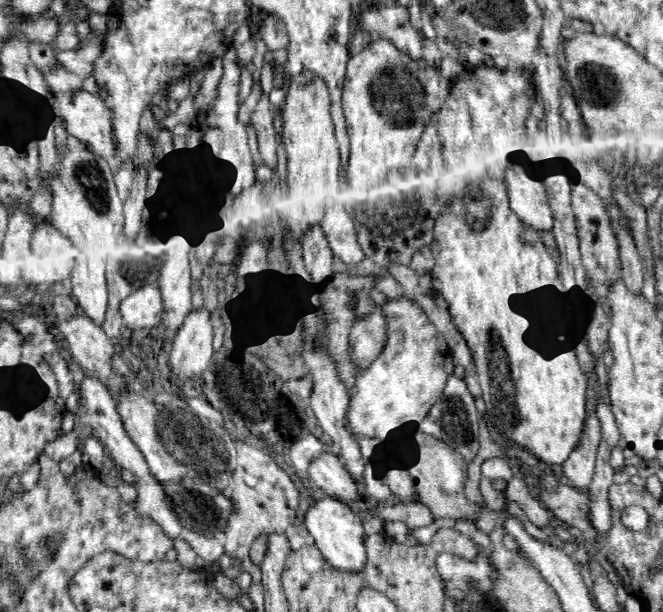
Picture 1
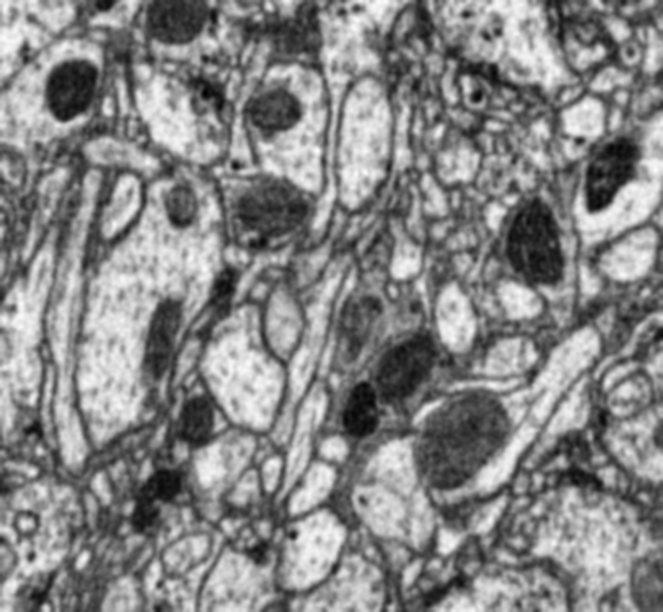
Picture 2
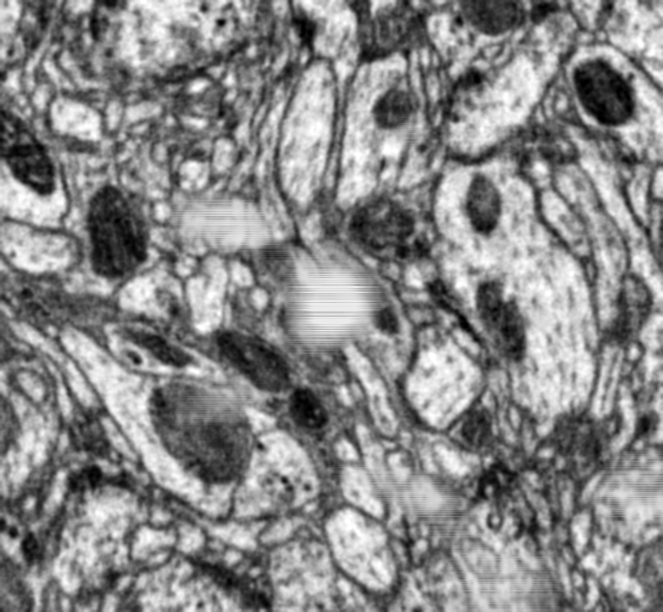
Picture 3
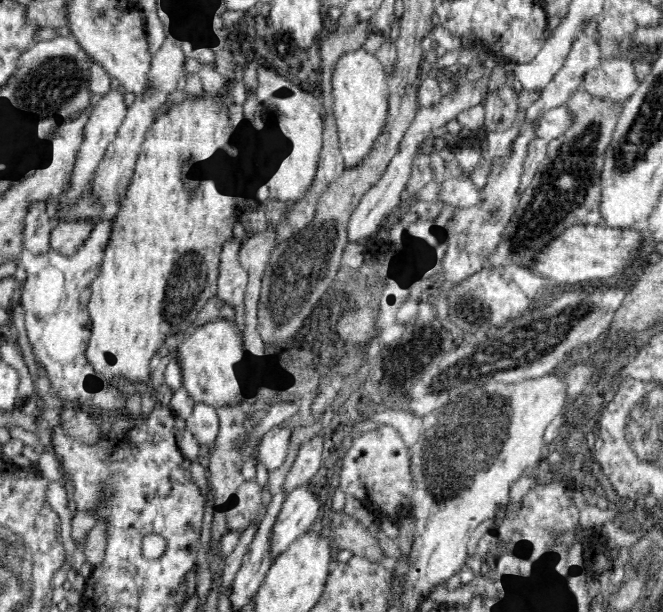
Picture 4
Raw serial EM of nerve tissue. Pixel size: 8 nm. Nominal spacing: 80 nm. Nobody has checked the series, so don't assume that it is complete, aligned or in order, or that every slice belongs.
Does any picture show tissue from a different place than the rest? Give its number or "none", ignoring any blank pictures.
none

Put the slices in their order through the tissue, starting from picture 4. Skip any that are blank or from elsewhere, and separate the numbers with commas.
4, 3, 2, 1

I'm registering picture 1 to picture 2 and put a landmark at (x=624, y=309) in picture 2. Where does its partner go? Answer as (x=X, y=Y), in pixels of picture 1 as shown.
(x=54, y=307)

